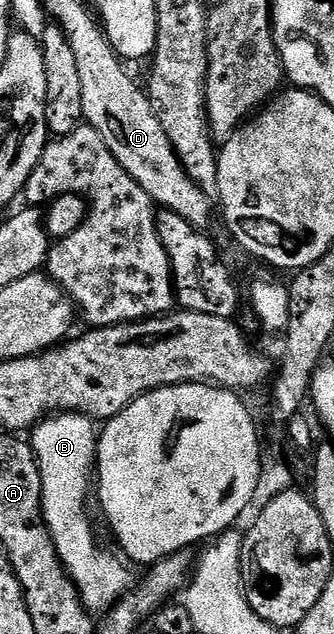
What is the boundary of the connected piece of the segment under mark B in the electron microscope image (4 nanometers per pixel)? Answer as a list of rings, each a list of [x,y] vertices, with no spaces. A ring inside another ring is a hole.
[[[58,412],[37,423],[31,445],[42,474],[42,512],[65,570],[73,577],[85,609],[105,612],[129,593],[135,578],[129,575],[130,567],[116,553],[101,550],[89,519],[89,485],[95,482],[99,437],[98,427],[93,425],[94,419],[88,414]]]

